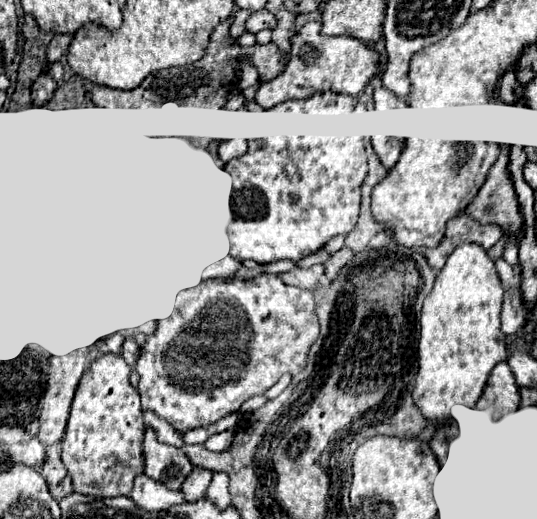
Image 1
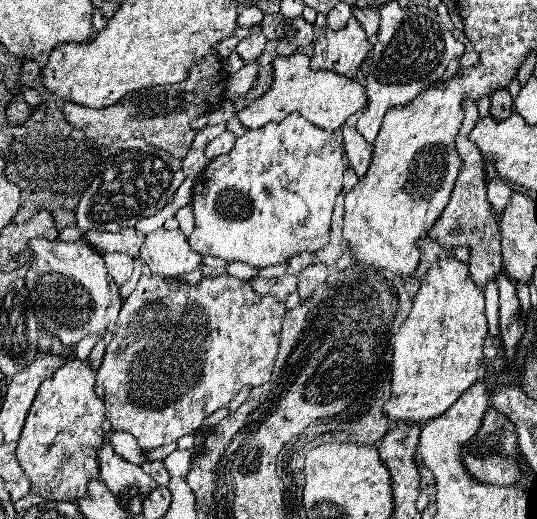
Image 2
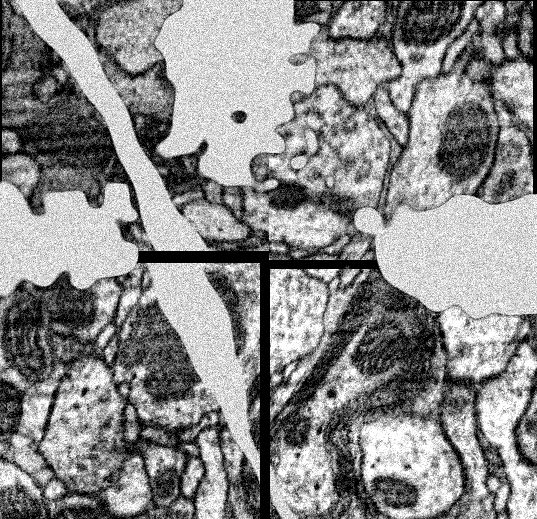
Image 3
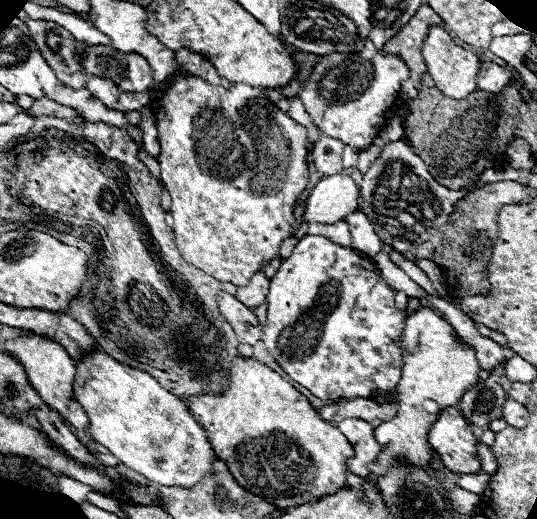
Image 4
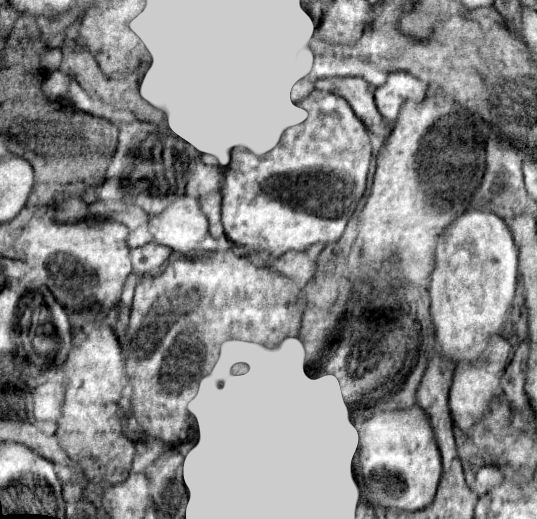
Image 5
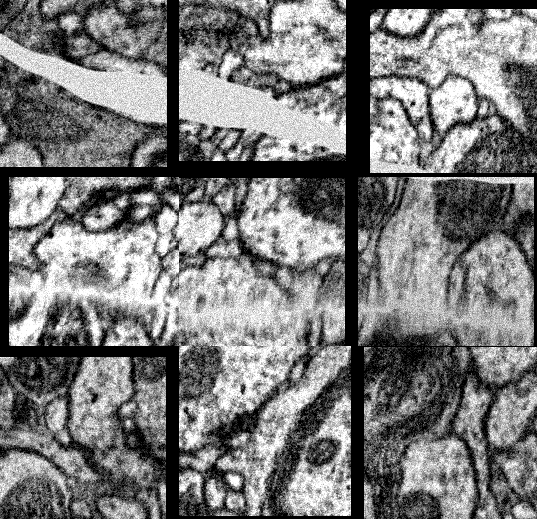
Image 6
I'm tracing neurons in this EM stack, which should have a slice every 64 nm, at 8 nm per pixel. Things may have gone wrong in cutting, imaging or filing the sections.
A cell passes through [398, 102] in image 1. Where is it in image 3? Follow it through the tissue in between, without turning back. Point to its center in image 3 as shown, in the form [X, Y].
[399, 125]

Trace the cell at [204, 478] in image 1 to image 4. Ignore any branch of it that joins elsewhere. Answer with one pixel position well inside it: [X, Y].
[112, 97]

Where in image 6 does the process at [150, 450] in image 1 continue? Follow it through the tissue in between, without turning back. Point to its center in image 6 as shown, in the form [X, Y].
[187, 510]

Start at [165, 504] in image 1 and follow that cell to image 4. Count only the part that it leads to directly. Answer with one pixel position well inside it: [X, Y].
[121, 21]

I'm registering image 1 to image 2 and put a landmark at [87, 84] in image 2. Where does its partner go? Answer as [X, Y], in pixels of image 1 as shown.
[112, 60]

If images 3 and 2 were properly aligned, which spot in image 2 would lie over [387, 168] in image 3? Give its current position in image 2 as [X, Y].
[340, 191]

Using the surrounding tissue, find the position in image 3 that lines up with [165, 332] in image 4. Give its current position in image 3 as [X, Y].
[396, 325]

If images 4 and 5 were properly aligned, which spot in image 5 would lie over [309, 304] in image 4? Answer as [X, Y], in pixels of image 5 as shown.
[287, 202]

